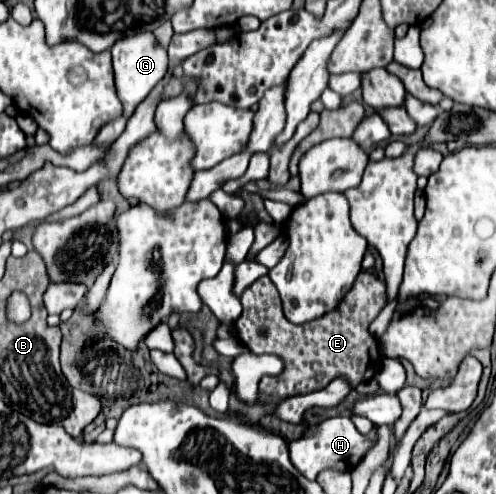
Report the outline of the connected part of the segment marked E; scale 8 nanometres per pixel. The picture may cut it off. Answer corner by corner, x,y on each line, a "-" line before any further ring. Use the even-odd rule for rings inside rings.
362,271
352,289
340,301
340,305
326,313
322,319
314,319
304,325
290,323
282,313
282,303
274,283
264,275
252,283
242,293
242,315
234,323
234,335
248,345
256,355
276,353
284,359
284,373
280,377
262,377
260,391
276,397
306,395
318,389
324,389
332,379
346,377
352,387
358,383
370,381
380,367
380,345
372,337
368,325
378,317
378,313
388,305
386,283
376,275
-
266,327
266,335
260,335
260,329

